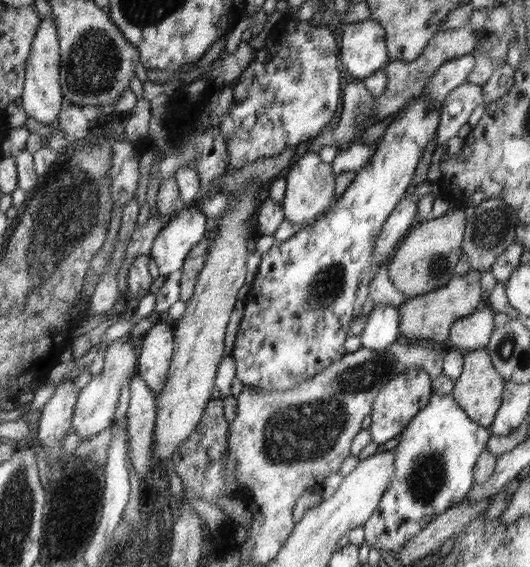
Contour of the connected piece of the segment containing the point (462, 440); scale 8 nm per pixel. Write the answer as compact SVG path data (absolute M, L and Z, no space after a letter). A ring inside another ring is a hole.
M452 394L438 395L418 411L409 426L402 431L400 441L393 449L393 475L388 488L383 492L378 508L364 523L364 539L375 551L402 548L414 535L420 534L435 518L465 498L476 479L478 457L487 448L490 431L469 418L461 404Z

